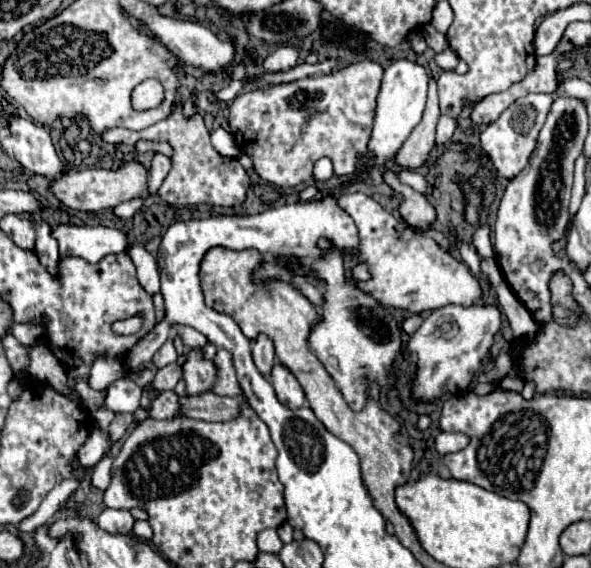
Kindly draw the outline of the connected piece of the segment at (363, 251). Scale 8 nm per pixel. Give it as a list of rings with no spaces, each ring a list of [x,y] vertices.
[[[341,193],[339,205],[353,217],[359,229],[359,253],[347,255],[345,267],[351,269],[359,261],[365,261],[369,265],[371,279],[359,285],[381,305],[405,309],[411,313],[423,313],[449,303],[473,305],[477,303],[477,299],[481,299],[479,279],[471,275],[471,269],[465,263],[443,251],[433,239],[417,233],[403,221],[397,221],[369,195]]]

